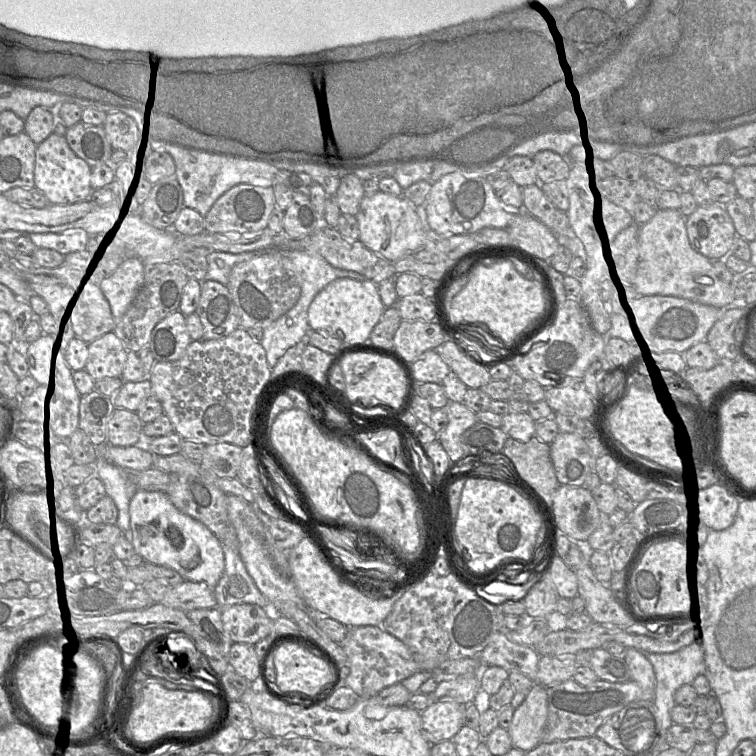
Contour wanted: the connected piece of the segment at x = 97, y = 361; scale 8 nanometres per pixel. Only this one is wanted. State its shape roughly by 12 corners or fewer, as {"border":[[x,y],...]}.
{"border":[[114,332],[88,345],[95,381],[122,377],[129,352]]}

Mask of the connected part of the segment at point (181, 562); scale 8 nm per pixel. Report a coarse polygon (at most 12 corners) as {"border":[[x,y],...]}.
{"border":[[164,491],[129,503],[133,549],[185,581],[215,587],[221,538]]}

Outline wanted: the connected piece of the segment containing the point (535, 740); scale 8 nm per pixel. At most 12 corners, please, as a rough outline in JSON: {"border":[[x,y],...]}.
{"border":[[534,684],[507,729],[513,748],[541,743],[547,688]]}

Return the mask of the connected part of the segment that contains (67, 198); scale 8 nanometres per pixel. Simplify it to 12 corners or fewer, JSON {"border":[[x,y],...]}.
{"border":[[51,134],[37,145],[35,189],[51,205],[85,202],[92,168]]}

